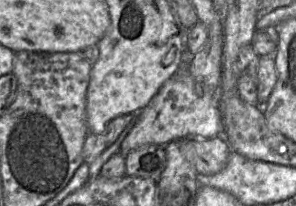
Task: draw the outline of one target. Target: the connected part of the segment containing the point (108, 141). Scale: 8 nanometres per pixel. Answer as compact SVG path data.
M127 114L116 117L108 123L105 131L101 134L88 133L83 146L84 162L89 165L91 161L111 146L126 126L134 120L135 115Z

